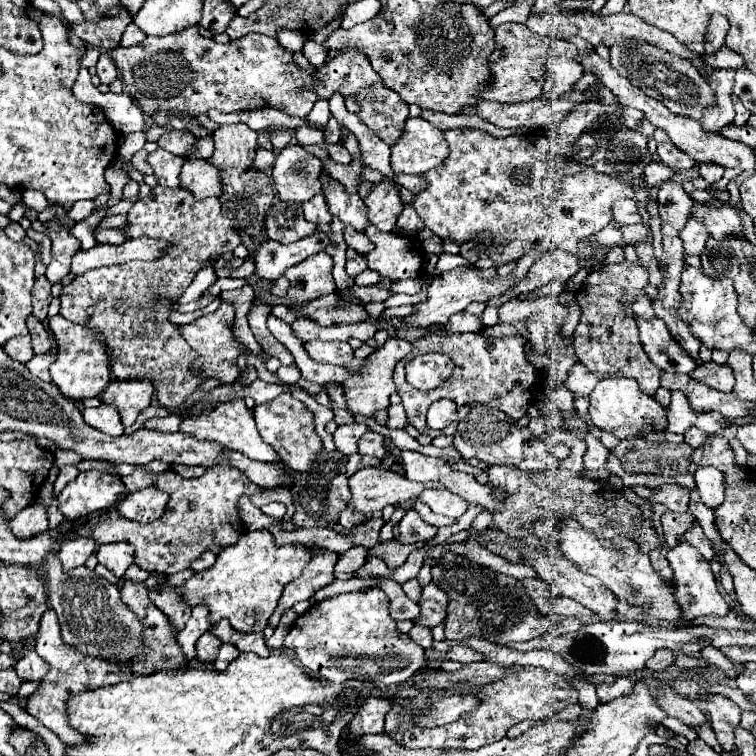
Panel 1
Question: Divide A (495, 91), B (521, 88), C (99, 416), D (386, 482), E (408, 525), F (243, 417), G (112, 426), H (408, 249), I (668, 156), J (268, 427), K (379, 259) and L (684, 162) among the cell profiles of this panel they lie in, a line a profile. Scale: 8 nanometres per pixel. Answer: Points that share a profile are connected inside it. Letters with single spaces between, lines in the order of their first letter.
A B
C G
D
E
F
H K
I L
J

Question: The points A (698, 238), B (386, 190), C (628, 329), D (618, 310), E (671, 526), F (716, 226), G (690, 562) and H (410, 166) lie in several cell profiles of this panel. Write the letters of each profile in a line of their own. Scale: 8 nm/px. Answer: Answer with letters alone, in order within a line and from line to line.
A
B
C D
E
F
G
H

